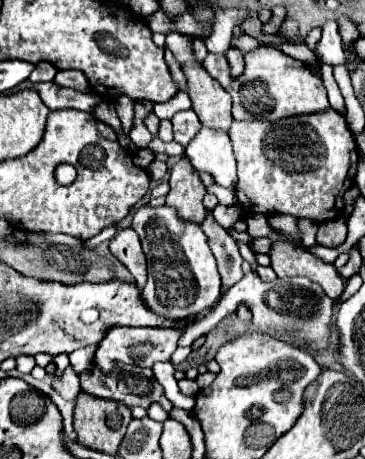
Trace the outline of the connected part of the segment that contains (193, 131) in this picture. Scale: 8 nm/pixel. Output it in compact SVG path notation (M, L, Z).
M187 109L187 111L179 111L173 115L171 119L173 123L173 133L175 133L175 141L181 143L183 147L187 147L191 143L191 139L199 133L201 129L201 121L197 119L195 111L193 109Z

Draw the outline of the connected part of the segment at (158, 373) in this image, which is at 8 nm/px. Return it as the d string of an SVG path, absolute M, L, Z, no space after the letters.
M155 363L153 365L153 373L155 373L155 379L159 381L159 385L165 389L165 395L173 403L174 407L179 409L187 409L191 411L193 405L195 405L195 399L193 397L185 397L179 387L177 387L177 379L173 377L175 369L171 363Z

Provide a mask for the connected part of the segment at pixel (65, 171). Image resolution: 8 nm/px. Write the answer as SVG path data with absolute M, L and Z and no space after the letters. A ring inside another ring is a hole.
M61 163L61 165L55 169L55 179L57 179L59 185L75 183L75 179L77 179L77 171L75 171L69 163Z

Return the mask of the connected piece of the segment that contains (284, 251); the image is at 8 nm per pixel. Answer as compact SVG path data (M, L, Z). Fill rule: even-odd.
M277 242L271 247L271 267L277 273L277 277L307 277L313 283L319 283L323 291L337 299L343 293L343 281L337 273L337 269L331 263L325 263L317 259L315 255L309 255L307 251L301 251L292 243Z

